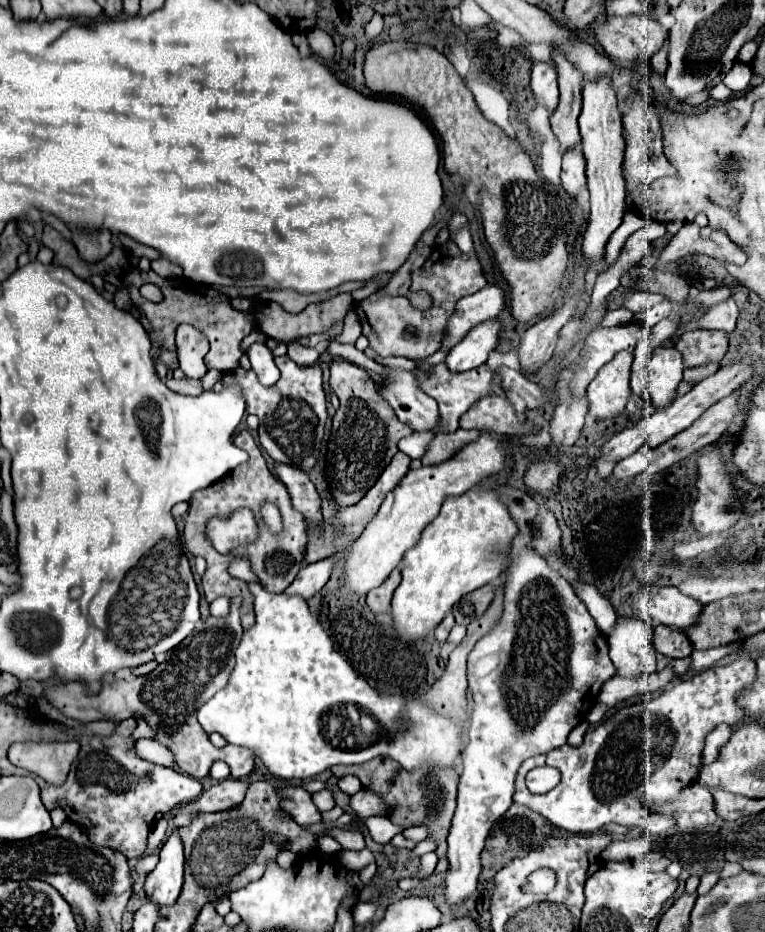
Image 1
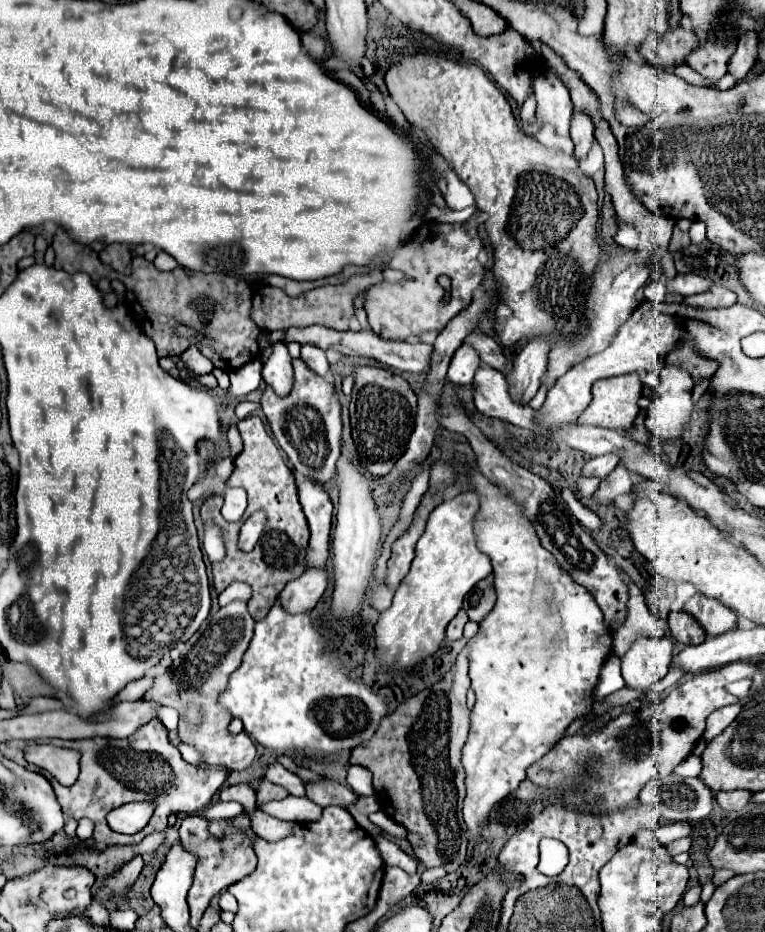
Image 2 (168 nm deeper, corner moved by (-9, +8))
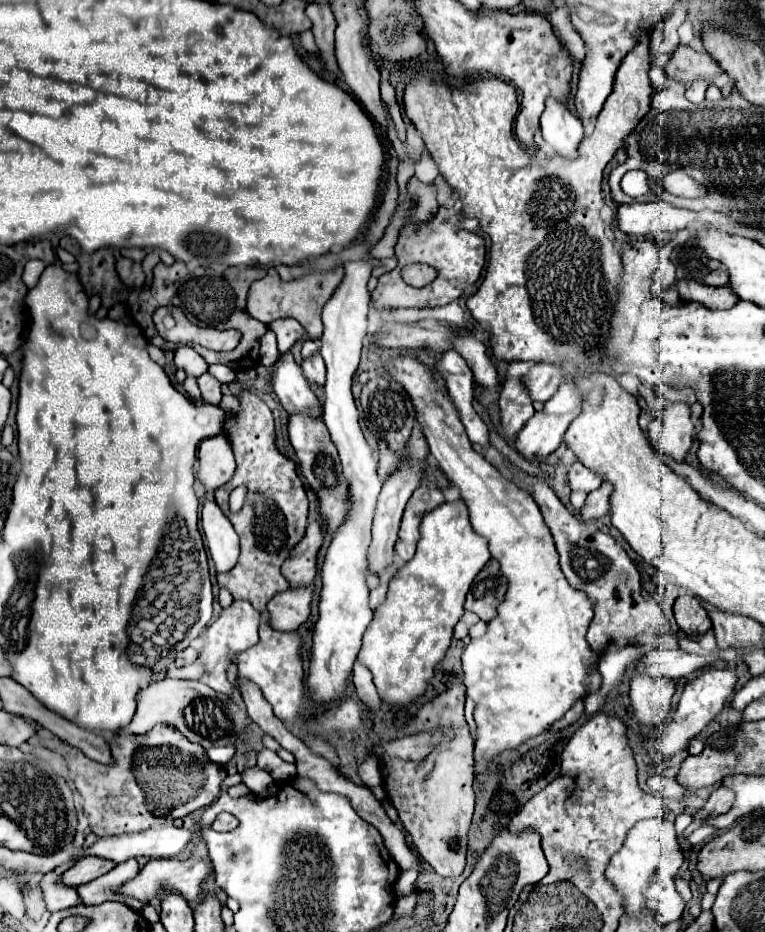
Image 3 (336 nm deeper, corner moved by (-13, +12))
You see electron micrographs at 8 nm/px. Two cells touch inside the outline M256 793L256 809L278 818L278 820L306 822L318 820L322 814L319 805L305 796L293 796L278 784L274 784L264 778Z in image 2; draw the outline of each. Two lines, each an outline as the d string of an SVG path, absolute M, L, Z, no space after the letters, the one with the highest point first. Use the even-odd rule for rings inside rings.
M264 778L260 781L258 789L258 792L256 793L256 805L261 805L261 803L264 802L283 800L286 796L290 796L290 793L286 790L286 788L264 780Z
M286 796L283 800L270 801L256 805L256 809L278 818L278 820L295 822L306 822L318 820L322 814L319 805L305 796Z

